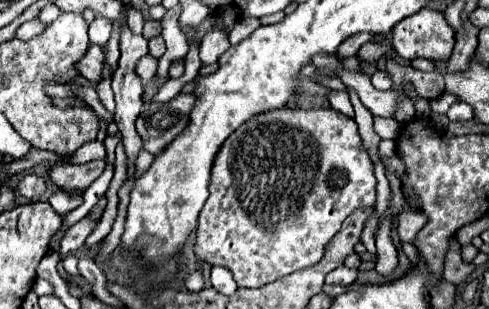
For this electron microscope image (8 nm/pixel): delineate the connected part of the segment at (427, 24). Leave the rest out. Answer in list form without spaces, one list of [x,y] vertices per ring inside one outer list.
[[[423,8],[407,20],[395,24],[391,32],[393,50],[407,60],[449,58],[455,36],[451,26],[443,20],[443,14],[431,8]]]

